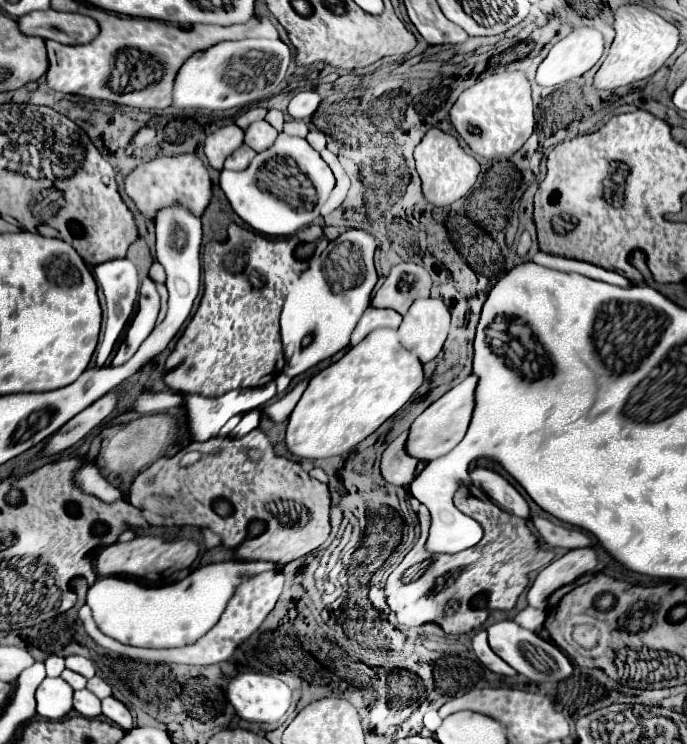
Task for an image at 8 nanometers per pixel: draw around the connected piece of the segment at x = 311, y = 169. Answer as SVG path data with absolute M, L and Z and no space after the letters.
M283 132L269 150L253 158L249 168L241 172L221 170L219 186L221 180L235 214L253 230L267 236L291 236L311 224L319 218L319 210L335 186L335 176L319 152L313 150L305 138L287 136Z

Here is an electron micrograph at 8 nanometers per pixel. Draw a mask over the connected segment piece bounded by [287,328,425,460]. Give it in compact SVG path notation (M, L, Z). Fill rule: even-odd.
M373 330L361 344L311 378L289 416L287 448L299 458L331 458L349 452L391 418L425 382L421 360L407 350L395 330Z

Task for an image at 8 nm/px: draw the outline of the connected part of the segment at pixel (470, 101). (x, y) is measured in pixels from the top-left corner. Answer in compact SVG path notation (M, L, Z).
M499 72L479 80L457 98L451 108L451 122L475 154L483 158L513 156L535 128L529 80L523 72Z

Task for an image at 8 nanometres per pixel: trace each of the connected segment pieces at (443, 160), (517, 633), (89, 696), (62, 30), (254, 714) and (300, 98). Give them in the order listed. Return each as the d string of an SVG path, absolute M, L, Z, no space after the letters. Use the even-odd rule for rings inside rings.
M431 128L427 136L417 144L415 162L423 182L423 196L433 206L449 206L455 200L467 196L479 176L479 162L459 146L459 140L455 136L441 132L439 128Z
M503 620L487 628L489 632L489 646L491 650L503 658L509 666L513 666L519 674L527 676L531 682L561 682L571 676L573 664L571 660L555 646L549 644L547 640L539 638L535 632L529 632L515 624L513 620Z
M87 688L75 692L73 706L75 706L75 710L77 710L81 716L85 716L85 718L101 716L101 700L99 700L93 692L89 692Z
M35 10L17 18L17 28L25 36L39 36L43 40L55 40L61 44L85 44L91 42L99 28L97 22L83 14L69 14L57 10Z
M245 672L229 682L227 698L249 722L277 722L289 708L291 688L263 672Z
M303 90L303 92L293 96L293 100L289 102L287 112L289 112L291 118L303 120L303 118L309 118L317 110L319 102L321 102L321 98L315 90Z

